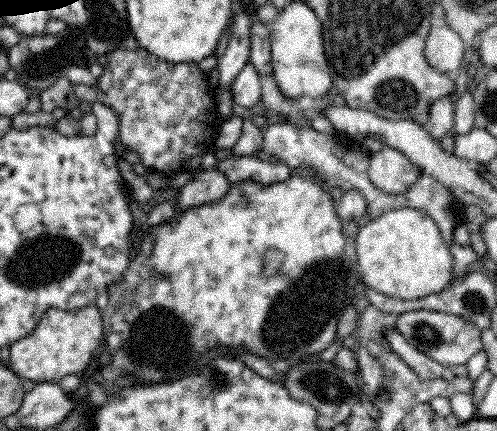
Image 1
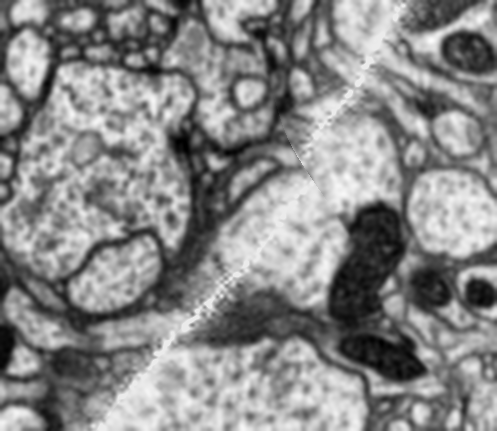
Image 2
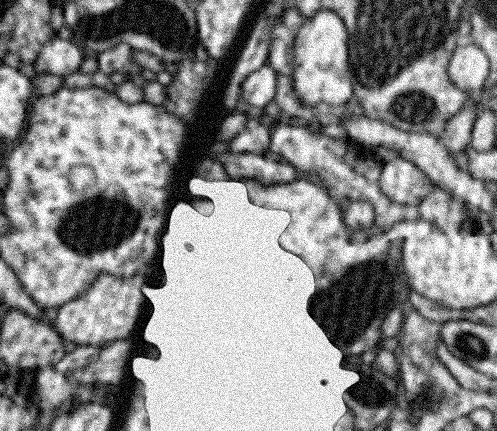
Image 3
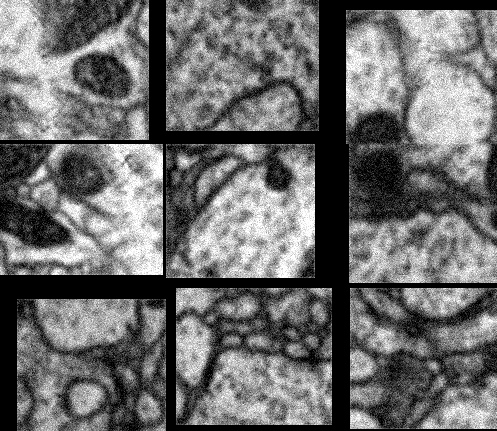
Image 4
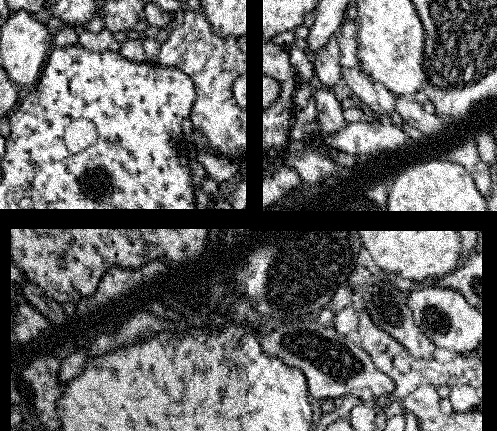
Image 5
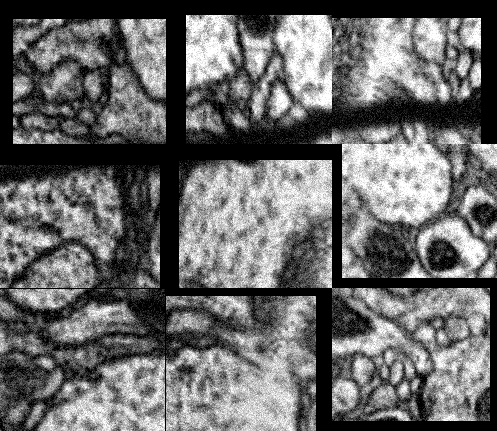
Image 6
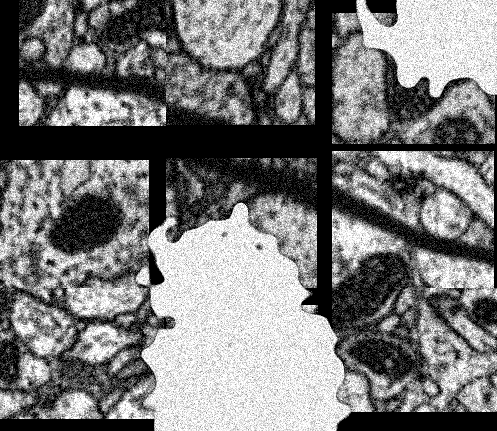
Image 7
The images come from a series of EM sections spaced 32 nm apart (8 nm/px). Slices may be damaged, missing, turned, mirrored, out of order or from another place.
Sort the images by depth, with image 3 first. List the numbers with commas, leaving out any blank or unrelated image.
3, 1, 7, 5, 2, 4, 6

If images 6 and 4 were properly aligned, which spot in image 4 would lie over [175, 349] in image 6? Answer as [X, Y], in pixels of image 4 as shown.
[409, 211]

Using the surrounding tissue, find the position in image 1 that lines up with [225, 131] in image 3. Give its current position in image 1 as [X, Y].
[226, 138]

